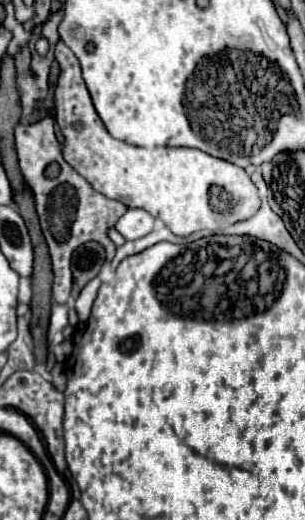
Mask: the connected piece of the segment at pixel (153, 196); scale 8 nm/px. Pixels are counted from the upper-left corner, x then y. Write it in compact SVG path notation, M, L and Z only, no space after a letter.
M58 42L54 54L60 64L60 78L58 78L54 100L56 100L56 122L64 134L64 158L82 178L86 178L92 184L96 192L112 200L118 200L128 208L144 208L154 218L160 218L176 236L190 236L192 232L198 232L198 230L216 232L236 222L248 220L250 216L254 216L254 212L258 212L260 208L258 190L242 168L226 160L214 158L196 148L168 148L168 146L138 148L112 138L106 126L102 124L98 112L94 110L92 98L82 80L80 62L74 56L74 52L64 42Z

